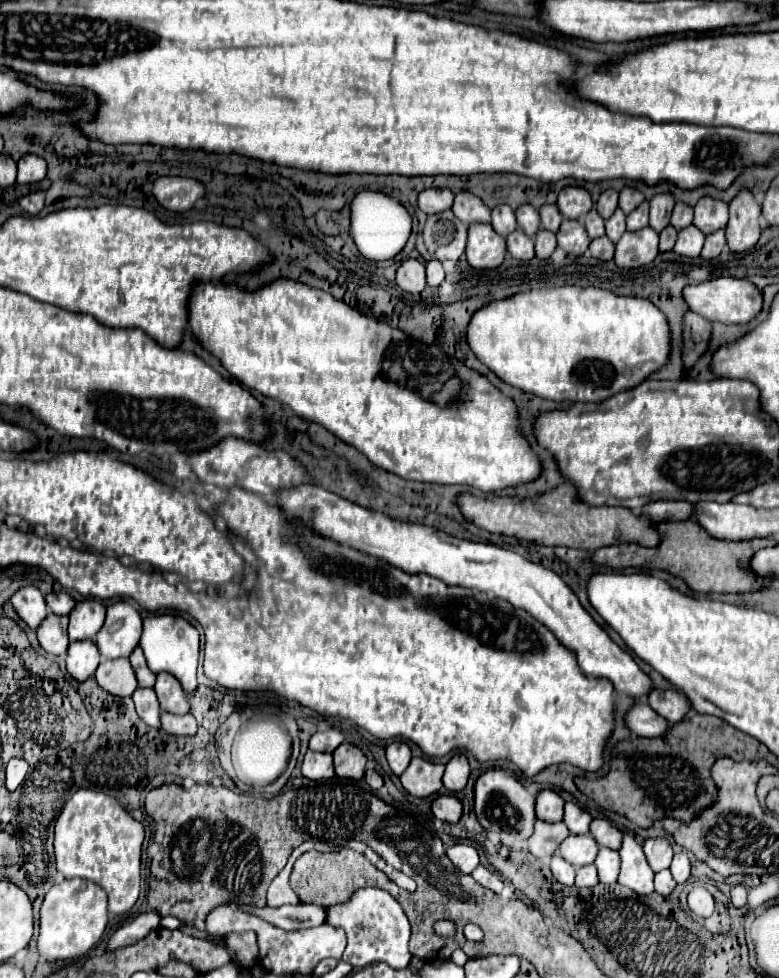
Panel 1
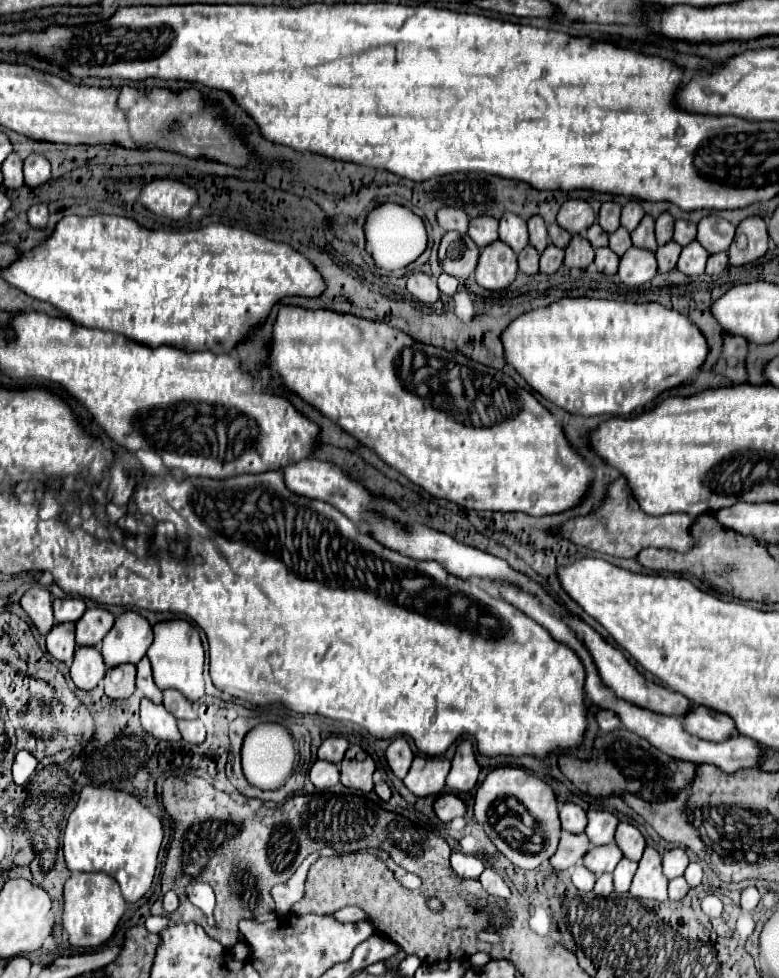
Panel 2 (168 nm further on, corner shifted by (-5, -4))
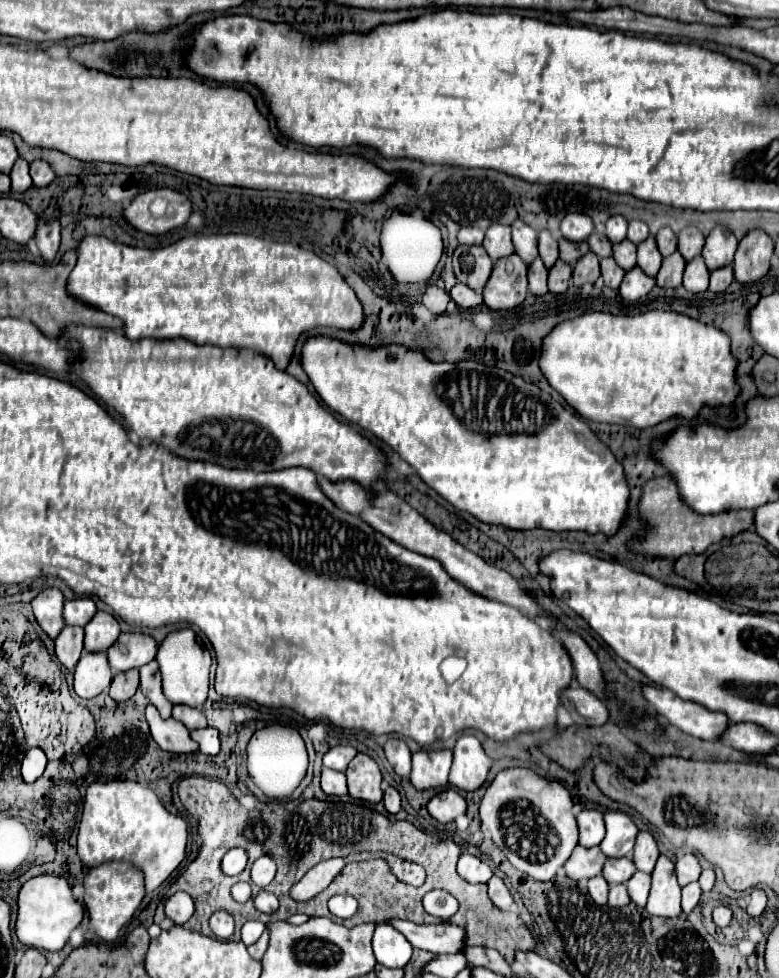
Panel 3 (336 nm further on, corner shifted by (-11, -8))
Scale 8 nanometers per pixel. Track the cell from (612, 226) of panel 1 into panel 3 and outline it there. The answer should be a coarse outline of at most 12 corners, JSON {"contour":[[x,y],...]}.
{"contour":[[629,239],[613,245],[617,265],[627,271],[637,263],[637,245]]}

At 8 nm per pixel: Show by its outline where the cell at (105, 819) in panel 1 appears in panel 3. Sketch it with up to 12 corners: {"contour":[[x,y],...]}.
{"contour":[[135,781],[91,783],[85,867],[125,861],[155,891],[183,861],[187,823]]}

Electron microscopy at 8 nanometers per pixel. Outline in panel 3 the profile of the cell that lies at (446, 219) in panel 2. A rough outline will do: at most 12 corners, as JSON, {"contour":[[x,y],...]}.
{"contour":[[461,229],[457,239],[463,245],[481,245],[481,229]]}

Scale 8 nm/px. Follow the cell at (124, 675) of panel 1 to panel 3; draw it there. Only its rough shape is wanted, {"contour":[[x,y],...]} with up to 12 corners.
{"contour":[[137,669],[117,673],[109,695],[127,701],[139,687]]}

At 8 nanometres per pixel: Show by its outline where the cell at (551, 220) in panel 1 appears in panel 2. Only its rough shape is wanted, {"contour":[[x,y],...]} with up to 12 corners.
{"contour":[[557,223],[549,225],[549,239],[555,247],[565,249],[571,233]]}

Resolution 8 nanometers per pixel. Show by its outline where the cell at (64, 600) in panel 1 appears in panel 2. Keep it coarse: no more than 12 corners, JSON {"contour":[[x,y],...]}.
{"contour":[[79,597],[53,599],[57,623],[77,621],[87,605]]}

